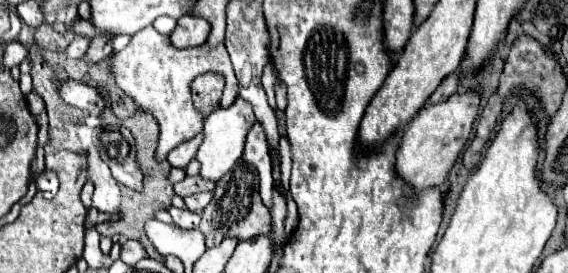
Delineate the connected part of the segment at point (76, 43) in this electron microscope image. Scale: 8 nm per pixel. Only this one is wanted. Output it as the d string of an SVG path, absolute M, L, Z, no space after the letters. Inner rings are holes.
M76 37L66 49L64 49L64 55L70 57L70 59L80 59L84 55L84 51L88 49L90 41L86 37Z

